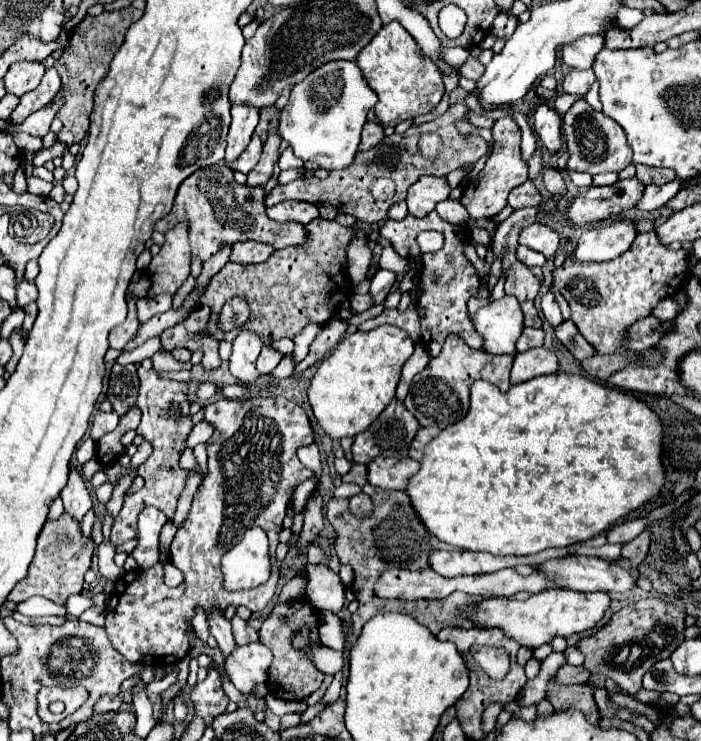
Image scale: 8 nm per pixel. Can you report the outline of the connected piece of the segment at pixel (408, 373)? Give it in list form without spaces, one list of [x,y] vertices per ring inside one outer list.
[[[415,347],[415,353],[405,361],[403,365],[401,378],[396,389],[396,397],[399,401],[403,402],[407,393],[409,392],[410,384],[413,377],[429,363],[429,353],[425,351],[425,347]]]

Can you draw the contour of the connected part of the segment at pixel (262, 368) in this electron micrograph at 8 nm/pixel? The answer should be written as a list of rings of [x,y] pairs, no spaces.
[[[265,345],[265,347],[262,347],[261,353],[257,358],[256,368],[262,375],[269,374],[269,371],[275,369],[281,359],[283,359],[281,353],[277,353],[273,347]]]

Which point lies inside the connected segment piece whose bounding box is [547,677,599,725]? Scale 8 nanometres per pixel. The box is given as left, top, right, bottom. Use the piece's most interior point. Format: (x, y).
(580, 697)

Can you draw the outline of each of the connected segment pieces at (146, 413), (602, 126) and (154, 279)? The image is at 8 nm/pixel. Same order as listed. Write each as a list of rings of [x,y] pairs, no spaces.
[[[139,367],[139,395],[137,405],[143,411],[143,419],[139,423],[139,435],[143,435],[147,441],[153,443],[151,457],[139,467],[139,475],[145,479],[145,487],[141,491],[135,491],[133,495],[125,497],[125,503],[115,517],[113,529],[111,529],[111,541],[115,545],[121,545],[123,541],[134,539],[137,534],[137,515],[143,511],[143,507],[153,505],[161,509],[163,513],[175,513],[177,497],[185,487],[187,471],[179,467],[179,455],[185,449],[185,439],[193,429],[191,415],[189,415],[189,401],[187,401],[187,383],[167,381],[157,375],[155,369],[145,371]]]
[[[585,99],[573,103],[571,109],[563,115],[563,135],[571,153],[567,163],[569,169],[597,175],[605,171],[621,171],[631,163],[631,149],[625,141],[625,131],[605,113],[593,111]]]
[[[188,223],[175,225],[165,233],[161,251],[151,259],[151,271],[145,271],[139,281],[131,281],[127,295],[135,299],[161,293],[174,295],[191,271],[191,248],[187,241]]]

